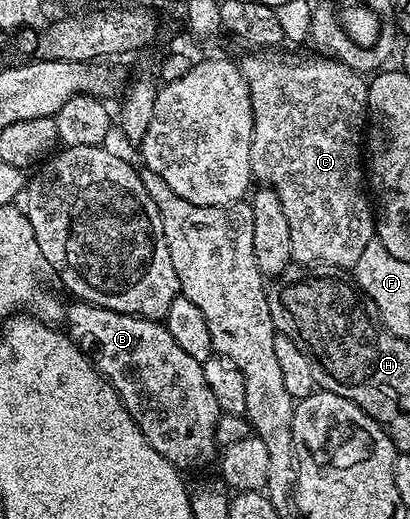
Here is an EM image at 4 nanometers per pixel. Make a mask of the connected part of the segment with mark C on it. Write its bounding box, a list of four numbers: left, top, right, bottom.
[238,52,376,268]

